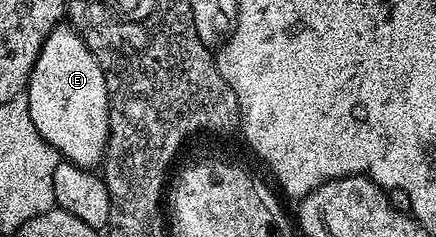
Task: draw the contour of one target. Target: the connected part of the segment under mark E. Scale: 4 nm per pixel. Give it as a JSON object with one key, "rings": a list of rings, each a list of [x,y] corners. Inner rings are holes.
{"rings":[[[59,25],[46,34],[44,45],[34,62],[30,82],[24,92],[24,98],[30,105],[32,125],[58,151],[65,162],[75,163],[77,167],[94,169],[106,158],[106,142],[110,136],[110,110],[108,109],[108,89],[106,75],[94,54],[84,45],[84,41],[69,25]]]}

